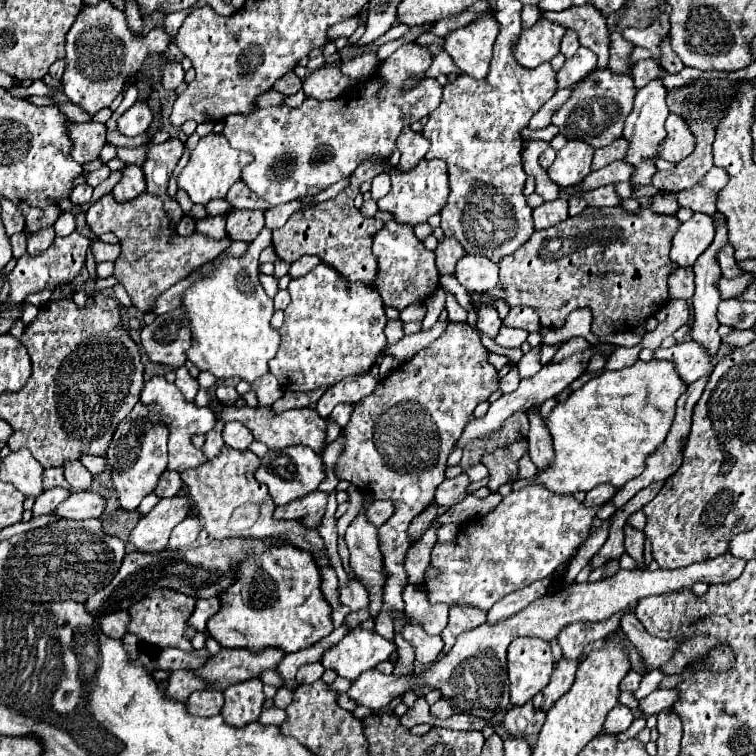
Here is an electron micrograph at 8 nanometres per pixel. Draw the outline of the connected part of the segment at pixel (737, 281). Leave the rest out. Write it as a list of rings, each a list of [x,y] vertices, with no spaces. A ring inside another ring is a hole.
[[[722,278],[718,286],[722,292],[722,298],[728,300],[728,298],[734,298],[736,294],[740,294],[740,290],[744,290],[744,286],[748,286],[748,278],[734,278],[734,280]]]

